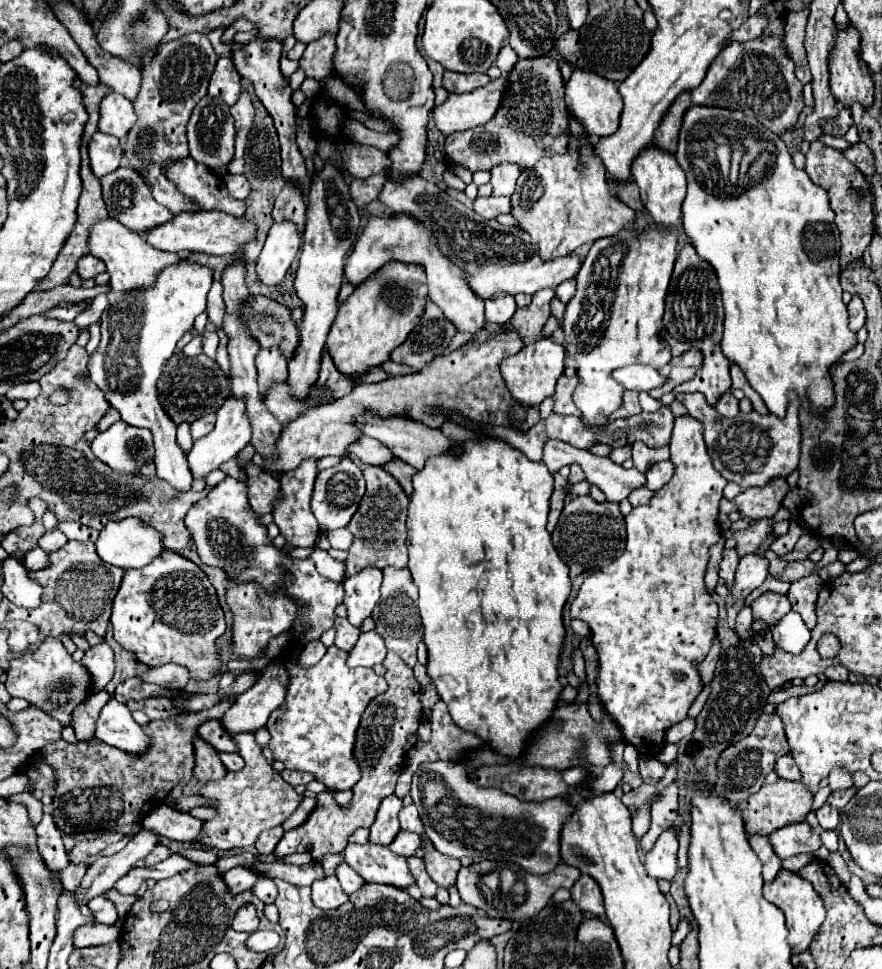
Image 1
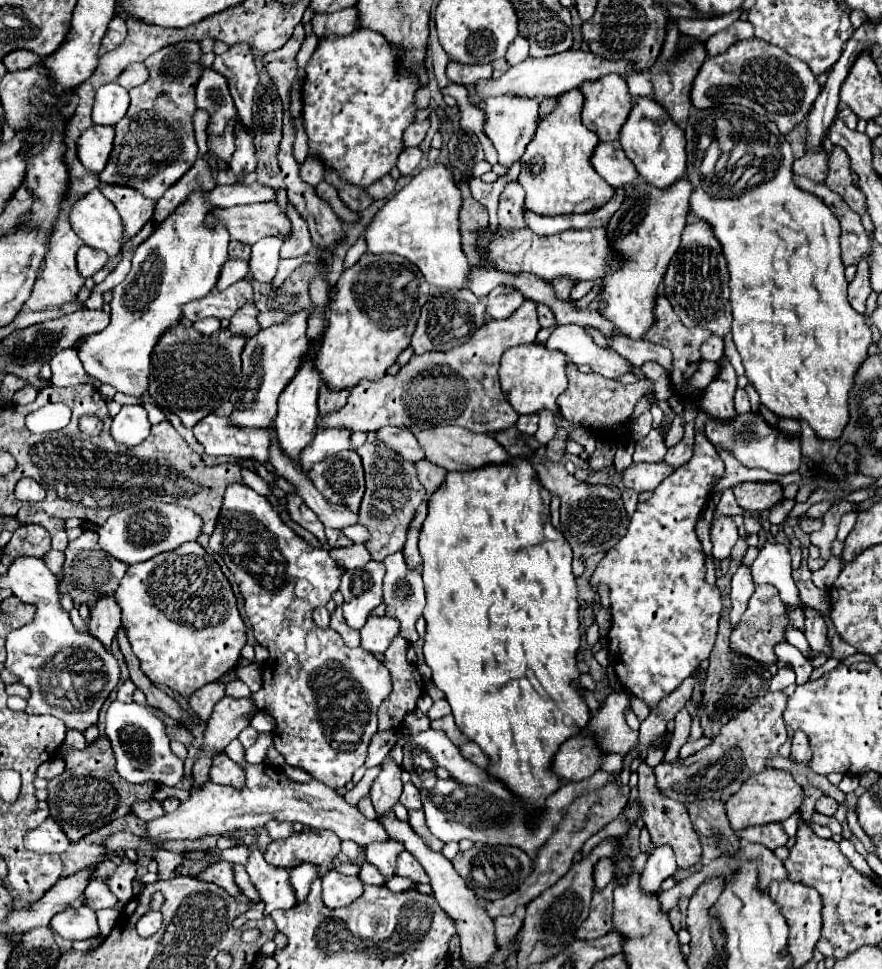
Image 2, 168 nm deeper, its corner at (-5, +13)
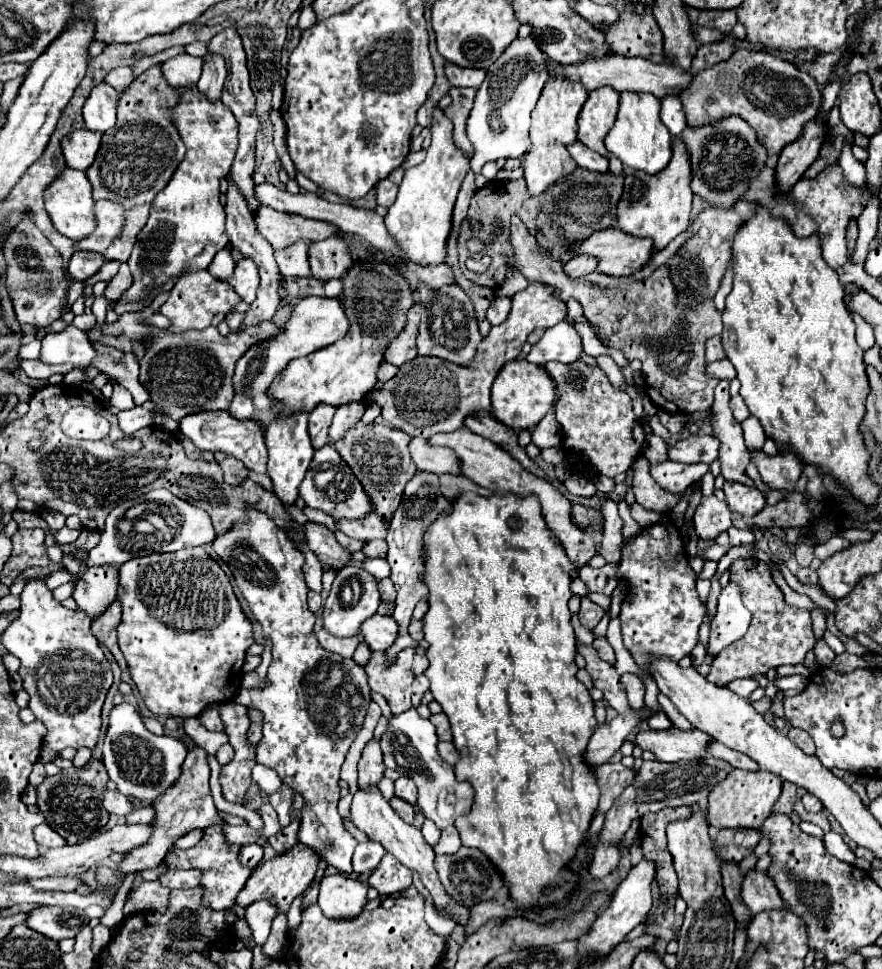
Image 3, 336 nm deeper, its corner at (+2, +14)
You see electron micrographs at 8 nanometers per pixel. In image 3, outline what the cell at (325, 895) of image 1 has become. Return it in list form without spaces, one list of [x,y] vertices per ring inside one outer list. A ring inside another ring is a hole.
[[[326,875],[320,883],[318,905],[328,919],[354,919],[362,913],[368,885],[350,877]]]

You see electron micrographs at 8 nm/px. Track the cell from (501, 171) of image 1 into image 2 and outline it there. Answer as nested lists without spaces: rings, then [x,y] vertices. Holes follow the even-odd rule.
[[[491,98],[485,102],[485,134],[491,138],[493,146],[499,152],[499,164],[503,168],[511,168],[513,162],[517,162],[527,144],[531,142],[535,134],[535,122],[537,122],[537,108],[539,104],[535,100],[525,100],[525,98]]]

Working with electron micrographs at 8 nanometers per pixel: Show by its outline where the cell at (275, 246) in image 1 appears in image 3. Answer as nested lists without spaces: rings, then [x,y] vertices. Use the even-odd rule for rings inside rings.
[[[242,259],[236,263],[234,273],[226,279],[226,283],[240,295],[242,301],[252,303],[256,297],[256,285],[258,285],[258,269],[250,259]]]

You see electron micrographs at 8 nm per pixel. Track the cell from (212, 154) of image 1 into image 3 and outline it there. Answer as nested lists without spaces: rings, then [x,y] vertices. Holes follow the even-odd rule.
[[[208,51],[208,53],[204,55],[202,77],[200,77],[200,81],[198,81],[198,89],[200,89],[204,95],[208,95],[208,99],[220,99],[224,81],[226,81],[224,57]]]

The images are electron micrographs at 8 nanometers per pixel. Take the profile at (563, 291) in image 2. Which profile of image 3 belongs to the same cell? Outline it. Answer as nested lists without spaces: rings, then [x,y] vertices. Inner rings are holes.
[[[580,255],[580,257],[572,257],[566,265],[564,265],[564,271],[570,275],[570,277],[584,277],[592,271],[596,271],[596,257],[594,255]]]

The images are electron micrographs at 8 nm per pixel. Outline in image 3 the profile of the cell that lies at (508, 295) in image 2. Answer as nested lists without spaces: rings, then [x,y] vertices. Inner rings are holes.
[[[496,297],[496,299],[492,301],[486,317],[488,317],[490,325],[500,325],[500,323],[506,321],[508,313],[510,313],[510,299],[508,299],[508,297]]]

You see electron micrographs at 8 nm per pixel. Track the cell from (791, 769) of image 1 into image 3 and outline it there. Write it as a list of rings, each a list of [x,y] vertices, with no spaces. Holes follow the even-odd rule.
[[[790,729],[790,733],[788,733],[788,739],[790,739],[792,743],[800,745],[800,749],[802,749],[804,753],[808,753],[808,755],[814,755],[814,751],[816,751],[816,745],[814,745],[812,737],[810,737],[806,731],[802,731],[802,729]]]

